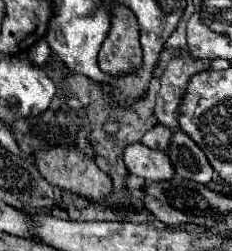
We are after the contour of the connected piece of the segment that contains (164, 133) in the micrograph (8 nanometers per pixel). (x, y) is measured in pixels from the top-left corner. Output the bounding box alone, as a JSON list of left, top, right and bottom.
[143,126,171,152]

